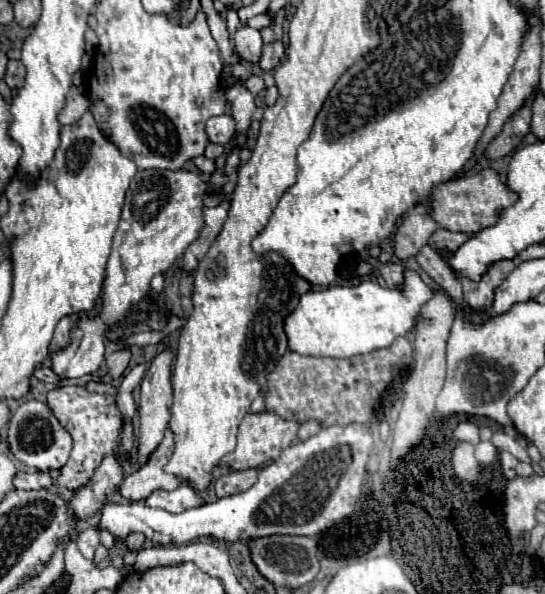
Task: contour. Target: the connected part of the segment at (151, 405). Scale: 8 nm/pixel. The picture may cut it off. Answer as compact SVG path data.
M164 350L152 360L152 364L150 364L150 368L148 368L148 372L142 380L140 432L138 432L138 454L136 454L136 464L138 466L148 464L152 452L158 448L158 444L162 442L164 432L168 428L168 420L170 420L168 408L172 404L172 370L170 370L170 366L172 366L172 354L170 354L170 350Z

